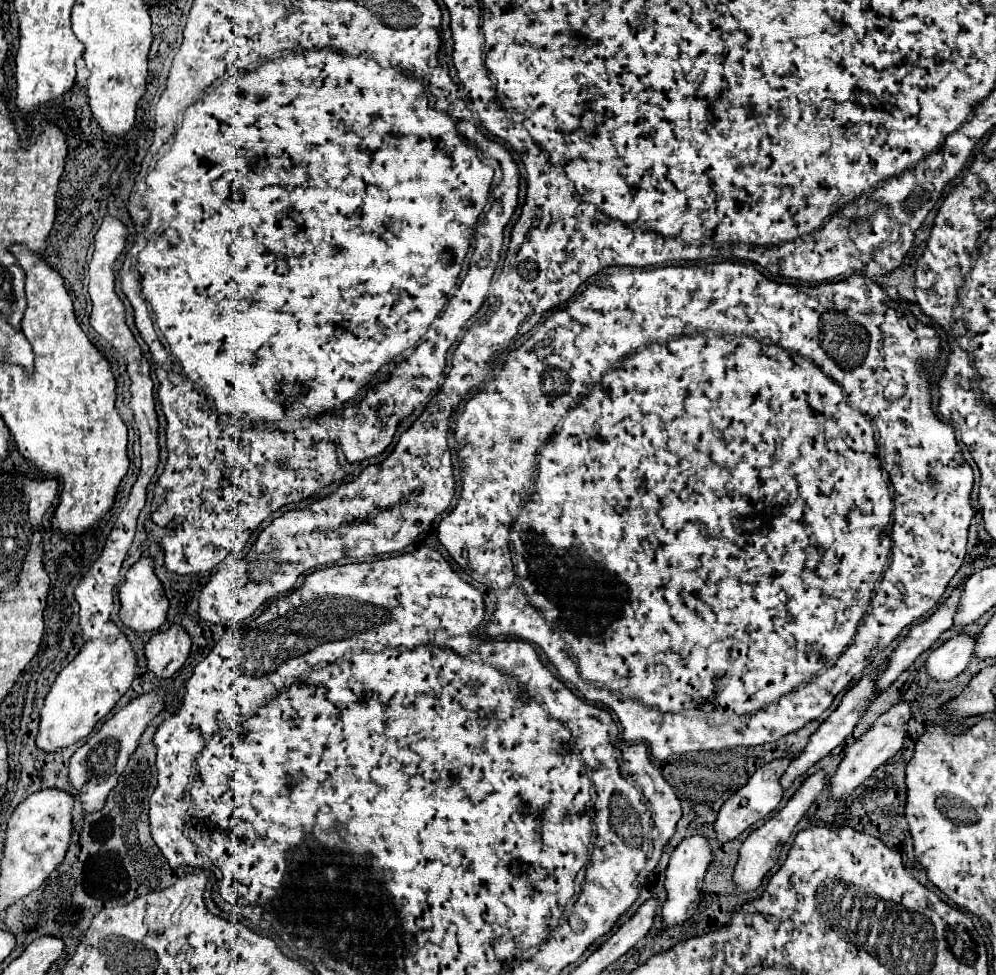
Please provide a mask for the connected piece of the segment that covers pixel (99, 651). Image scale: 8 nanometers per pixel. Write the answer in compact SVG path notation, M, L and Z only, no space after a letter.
M109 620L101 636L85 642L81 652L59 672L57 680L53 682L41 710L37 746L51 752L89 736L95 724L105 718L115 708L119 698L129 690L137 672L139 664L133 644L127 640L121 628Z

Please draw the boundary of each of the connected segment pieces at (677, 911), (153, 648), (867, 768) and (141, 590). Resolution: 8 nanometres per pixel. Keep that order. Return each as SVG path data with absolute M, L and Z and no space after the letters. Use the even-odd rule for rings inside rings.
M693 834L681 840L681 844L675 848L671 854L669 866L667 866L667 878L665 878L665 890L667 890L667 900L663 902L663 922L665 926L673 926L679 922L685 922L687 918L693 916L699 900L701 900L701 886L707 868L711 866L713 860L713 850L711 842L703 834Z
M171 624L167 630L153 634L153 638L145 646L149 670L153 670L157 678L173 676L185 664L189 652L191 636L181 624Z
M901 700L897 706L887 710L883 716L877 718L877 722L871 726L867 734L863 734L853 746L847 748L837 772L831 776L831 798L847 798L865 778L873 774L881 764L885 764L889 758L895 756L897 750L901 750L907 726L913 718L913 704L907 700Z
M141 558L133 564L125 576L125 582L119 586L121 600L121 622L135 632L157 632L167 620L169 600L165 596L165 588L161 580L155 576L155 558Z

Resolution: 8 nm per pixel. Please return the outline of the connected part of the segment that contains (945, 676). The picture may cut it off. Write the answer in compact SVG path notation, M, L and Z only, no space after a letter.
M961 632L959 636L949 638L927 658L927 672L935 680L951 680L965 670L975 654L977 636Z

